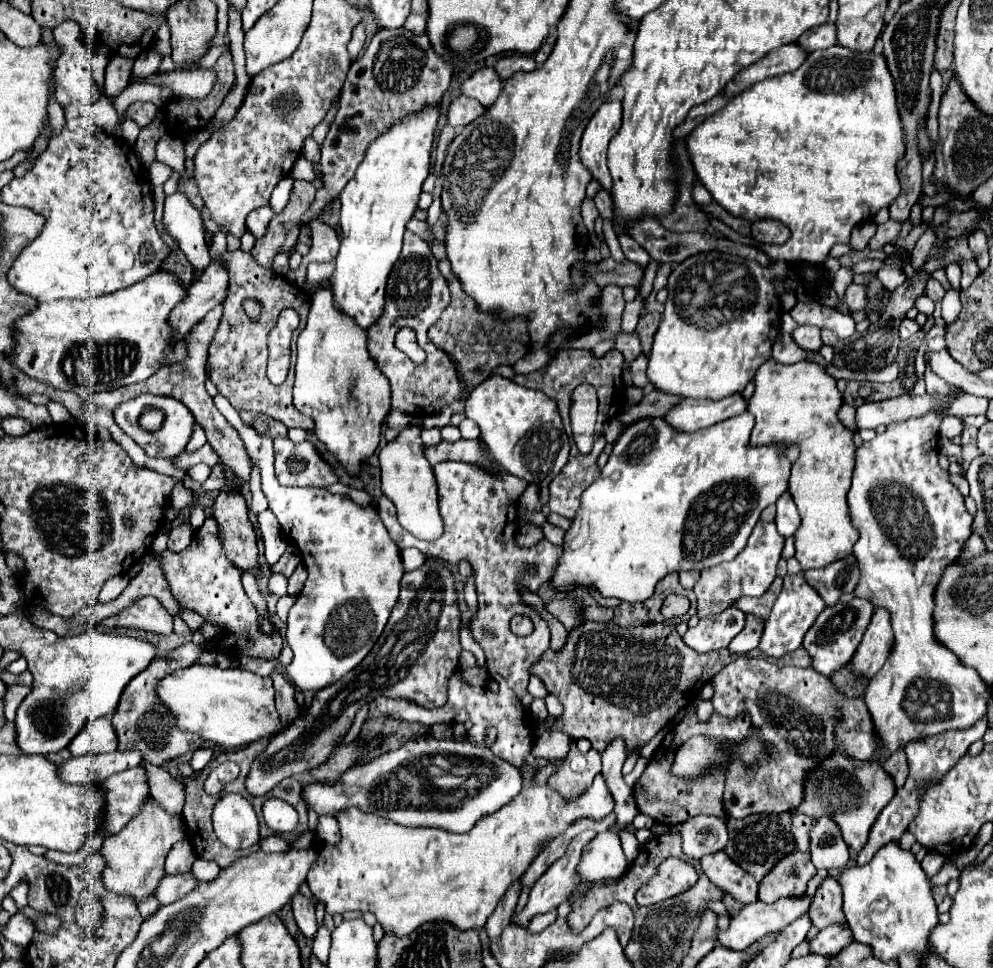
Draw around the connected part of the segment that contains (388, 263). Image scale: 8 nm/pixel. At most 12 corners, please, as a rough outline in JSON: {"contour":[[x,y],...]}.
{"contour":[[440,104],[366,150],[340,192],[334,304],[362,328],[430,174]]}

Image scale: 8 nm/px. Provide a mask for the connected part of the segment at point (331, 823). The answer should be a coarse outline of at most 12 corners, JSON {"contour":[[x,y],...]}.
{"contour":[[334,816],[318,820],[318,836],[338,846],[340,828]]}

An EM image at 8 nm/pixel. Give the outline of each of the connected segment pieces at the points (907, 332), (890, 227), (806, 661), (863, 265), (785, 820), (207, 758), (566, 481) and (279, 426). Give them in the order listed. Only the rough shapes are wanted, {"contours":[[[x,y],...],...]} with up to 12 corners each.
{"contours":[[[906,318],[900,326],[900,338],[906,340],[922,328],[916,320]],[[880,224],[870,240],[872,250],[880,250],[894,242],[896,226]],[[804,648],[784,656],[784,664],[808,668],[812,658]],[[863,260],[852,266],[854,275],[877,272],[883,260]],[[790,812],[728,818],[724,850],[760,882],[796,850]],[[206,746],[192,754],[190,764],[200,772],[212,762],[214,748]],[[598,434],[592,456],[574,442],[570,462],[550,482],[550,510],[574,518],[582,492],[600,476],[606,446]],[[256,416],[256,430],[262,436],[278,438],[286,436],[288,430],[282,422]]]}

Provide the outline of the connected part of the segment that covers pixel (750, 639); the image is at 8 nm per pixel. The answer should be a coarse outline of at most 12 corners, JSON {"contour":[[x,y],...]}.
{"contour":[[747,614],[742,632],[728,650],[746,654],[756,649],[763,619]]}

